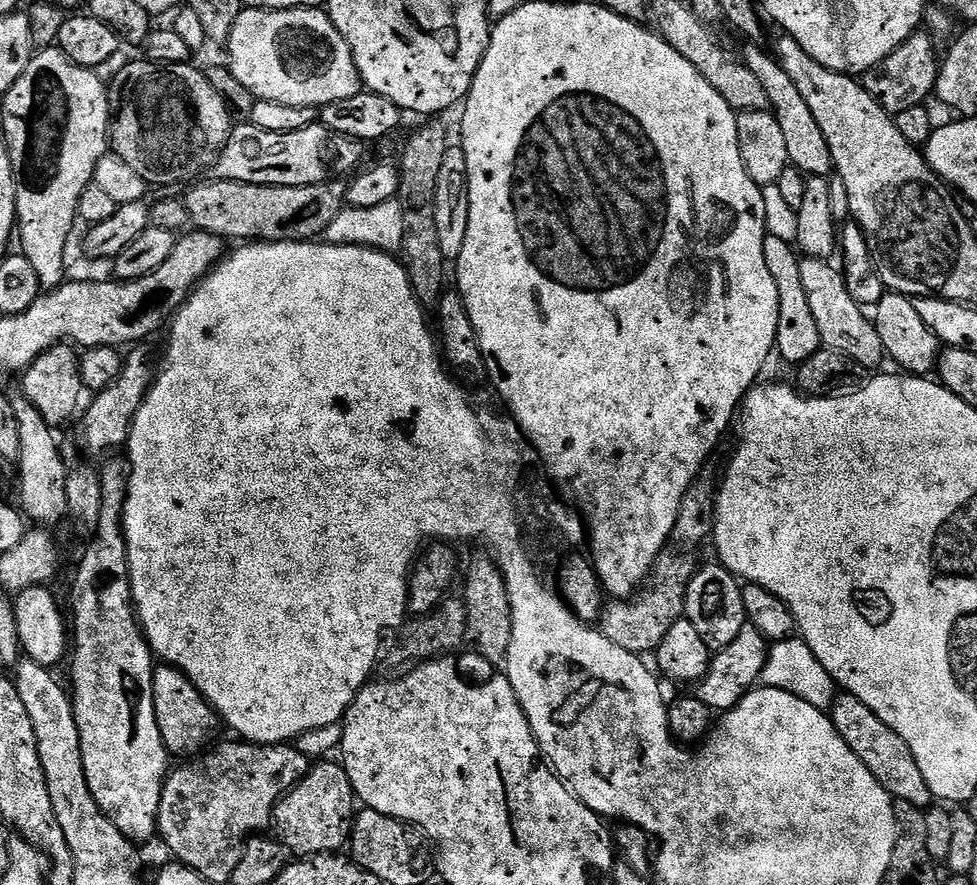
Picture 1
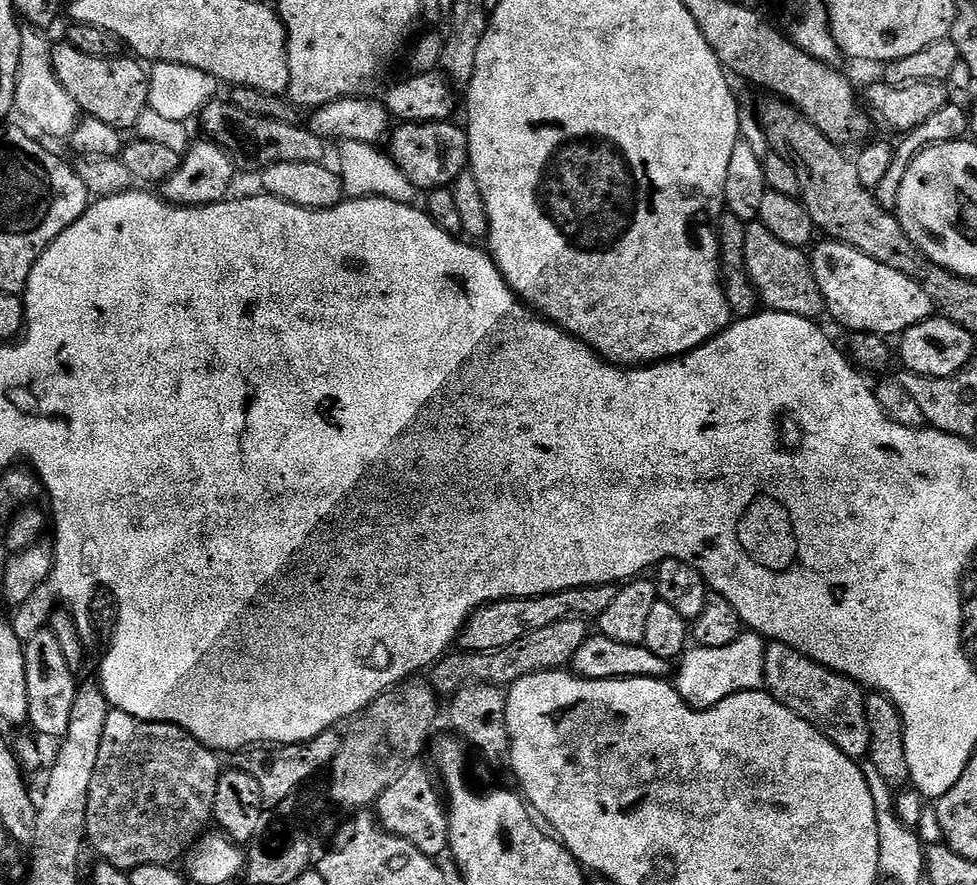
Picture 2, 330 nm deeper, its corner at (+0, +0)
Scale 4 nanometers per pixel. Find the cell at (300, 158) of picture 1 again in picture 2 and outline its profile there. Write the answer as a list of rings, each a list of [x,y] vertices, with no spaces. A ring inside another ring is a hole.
[[[435,120],[425,124],[401,123],[391,129],[386,151],[418,190],[449,187],[462,173],[469,171],[468,134],[456,122]]]

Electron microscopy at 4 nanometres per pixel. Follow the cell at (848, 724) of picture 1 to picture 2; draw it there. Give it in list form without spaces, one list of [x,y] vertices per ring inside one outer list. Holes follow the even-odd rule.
[[[772,642],[766,650],[764,688],[772,699],[794,710],[794,714],[798,714],[803,720],[813,724],[823,736],[830,738],[830,742],[834,742],[834,746],[838,746],[842,754],[857,762],[867,757],[872,735],[864,705],[866,692],[853,677],[833,672],[796,648]]]

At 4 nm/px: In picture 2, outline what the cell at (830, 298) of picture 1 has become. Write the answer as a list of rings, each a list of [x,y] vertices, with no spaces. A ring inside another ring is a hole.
[[[759,222],[745,223],[746,266],[748,277],[756,287],[756,293],[765,309],[782,314],[794,314],[807,320],[819,321],[825,315],[824,292],[812,273],[812,261],[803,248],[786,246],[786,242],[770,234]]]

